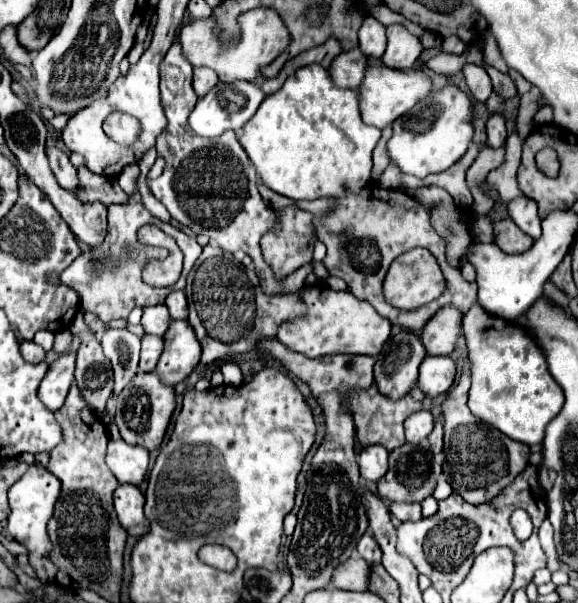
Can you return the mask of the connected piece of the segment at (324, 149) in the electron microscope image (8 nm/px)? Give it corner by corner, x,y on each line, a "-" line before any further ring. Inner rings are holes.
304,66
296,70
296,74
292,74
278,92
264,98
260,110
244,124
240,144
262,176
262,182
290,200
316,200
344,194
344,186
348,190
364,190
370,182
372,150
376,148
382,132
362,122
358,104
358,92
338,88
328,70
322,66

